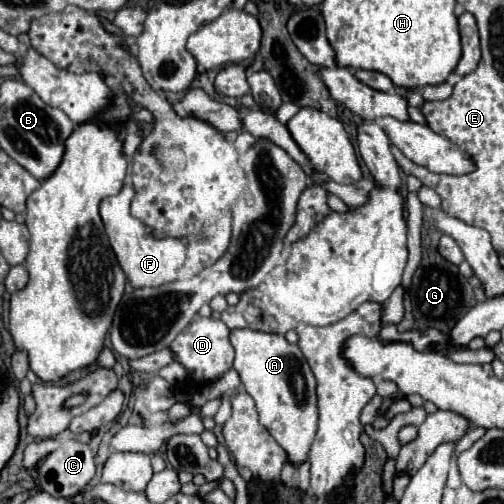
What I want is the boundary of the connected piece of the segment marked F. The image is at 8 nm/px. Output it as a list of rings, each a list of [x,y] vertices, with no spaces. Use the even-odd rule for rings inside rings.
[[[124,184],[118,194],[108,196],[100,202],[100,216],[104,220],[110,246],[116,252],[118,264],[134,288],[168,284],[176,278],[180,266],[186,260],[186,246],[178,238],[152,238],[152,228],[148,228],[142,220],[130,214],[132,198],[134,198],[134,186]]]

